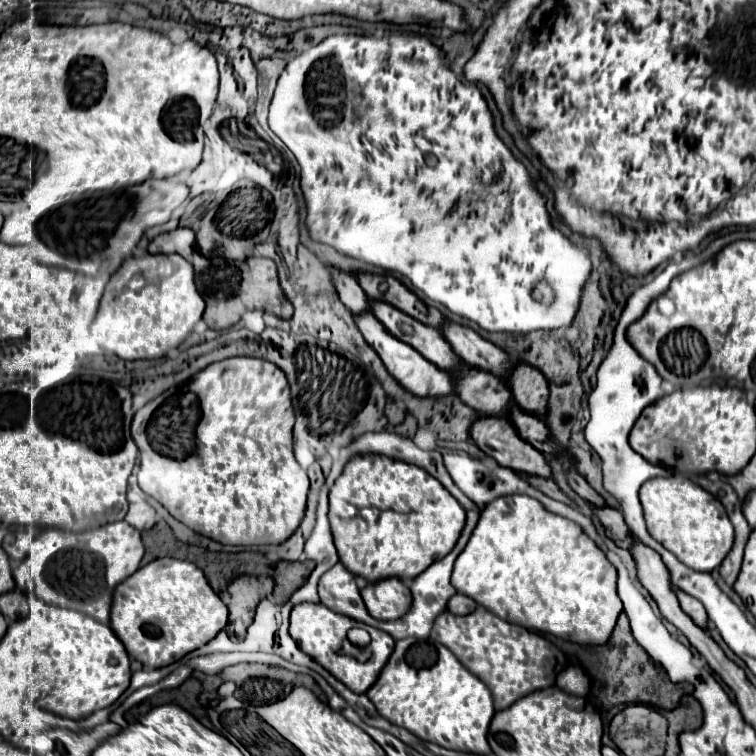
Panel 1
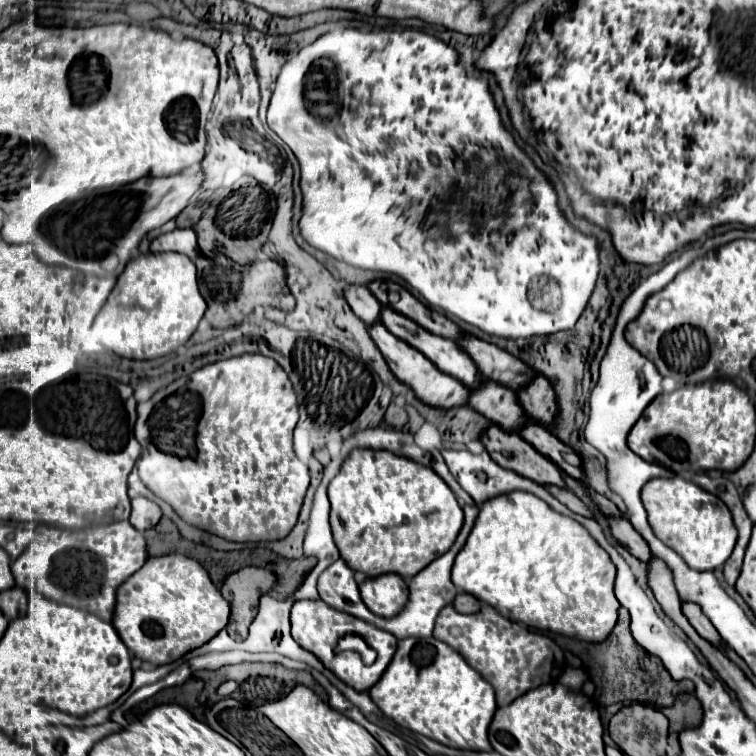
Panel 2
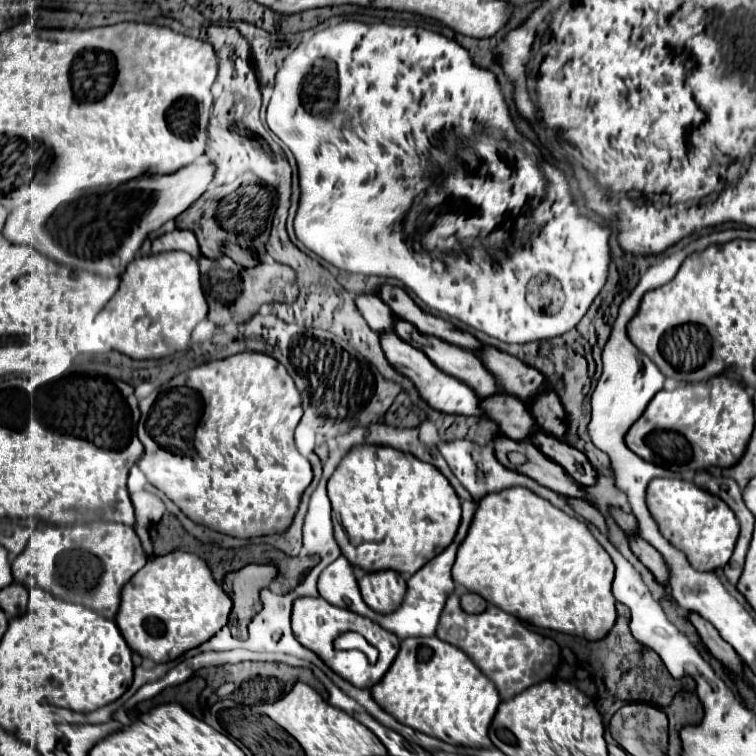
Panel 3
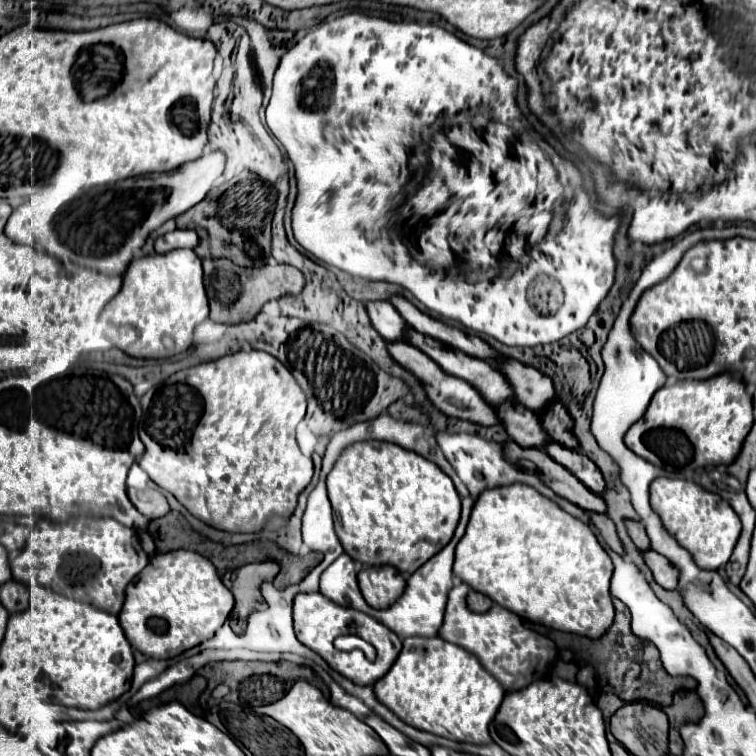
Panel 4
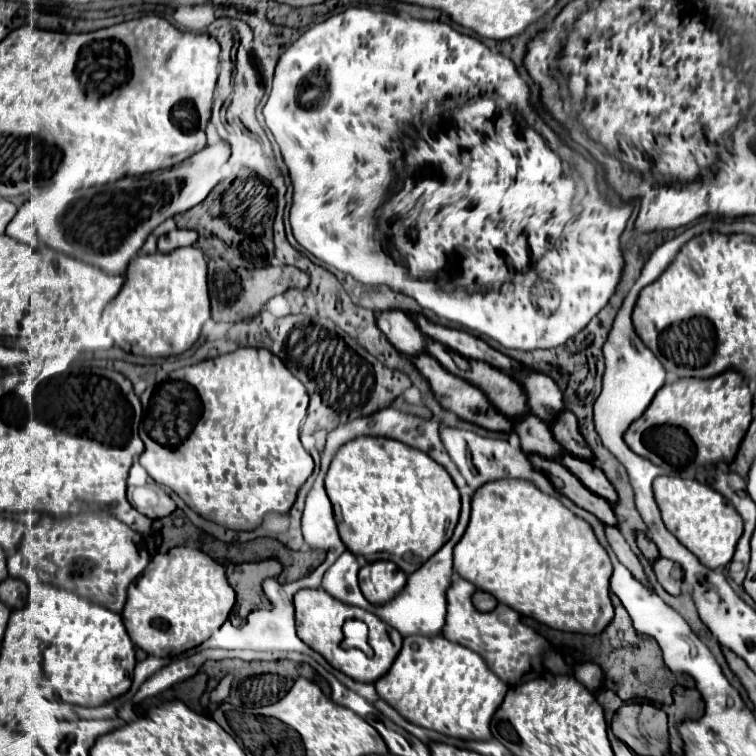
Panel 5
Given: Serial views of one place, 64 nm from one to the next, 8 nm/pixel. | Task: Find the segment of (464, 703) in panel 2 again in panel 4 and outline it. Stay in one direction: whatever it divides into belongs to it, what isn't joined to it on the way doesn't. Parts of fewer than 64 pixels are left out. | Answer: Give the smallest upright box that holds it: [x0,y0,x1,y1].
[374,636,504,744]

